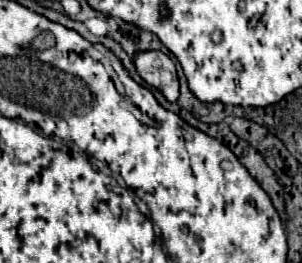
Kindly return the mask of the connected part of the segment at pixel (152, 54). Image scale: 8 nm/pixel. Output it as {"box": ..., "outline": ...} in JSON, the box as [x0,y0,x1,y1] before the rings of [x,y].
{"box":[134,51,178,103],"outline":[[[136,51],[134,65],[138,75],[174,103],[178,99],[178,75],[172,59],[162,51]]]}

